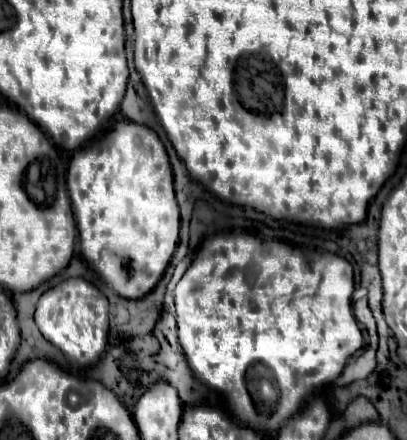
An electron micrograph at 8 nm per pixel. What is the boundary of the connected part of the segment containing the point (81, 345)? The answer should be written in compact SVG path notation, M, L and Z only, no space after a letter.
M69 278L55 288L49 288L37 302L35 324L43 338L59 348L65 358L77 366L93 366L107 348L109 334L109 300L91 282Z

